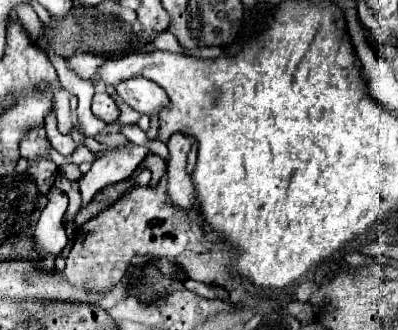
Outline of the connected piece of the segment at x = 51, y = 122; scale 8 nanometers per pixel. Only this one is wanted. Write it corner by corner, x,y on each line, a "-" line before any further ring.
50,114
46,116
46,136
48,136
48,142
52,144
52,148
56,148
62,156
72,156
72,152
86,142
84,136
62,136
56,128
56,116

